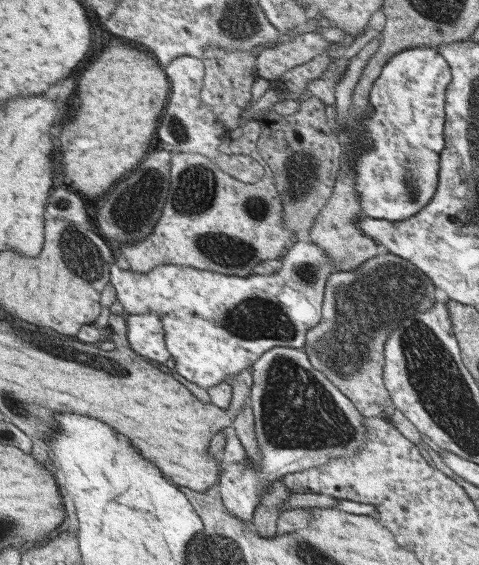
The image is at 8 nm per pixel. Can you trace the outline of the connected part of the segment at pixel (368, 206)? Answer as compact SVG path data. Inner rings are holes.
M413 47L407 50L398 51L393 55L393 58L389 59L385 63L383 69L380 71L380 76L373 82L371 89L368 91L369 110L365 116L365 120L361 122L361 125L365 127L365 135L369 137L371 141L370 149L361 149L360 151L353 151L350 154L352 163L350 169L354 172L353 184L357 199L359 200L359 207L363 216L372 219L383 219L391 222L405 221L407 218L412 217L415 213L419 213L420 209L423 209L429 200L433 198L435 188L438 183L439 172L439 153L443 150L443 116L444 116L444 95L447 85L451 81L451 74L449 74L448 63L445 59L441 58L437 52L437 48L429 47Z

